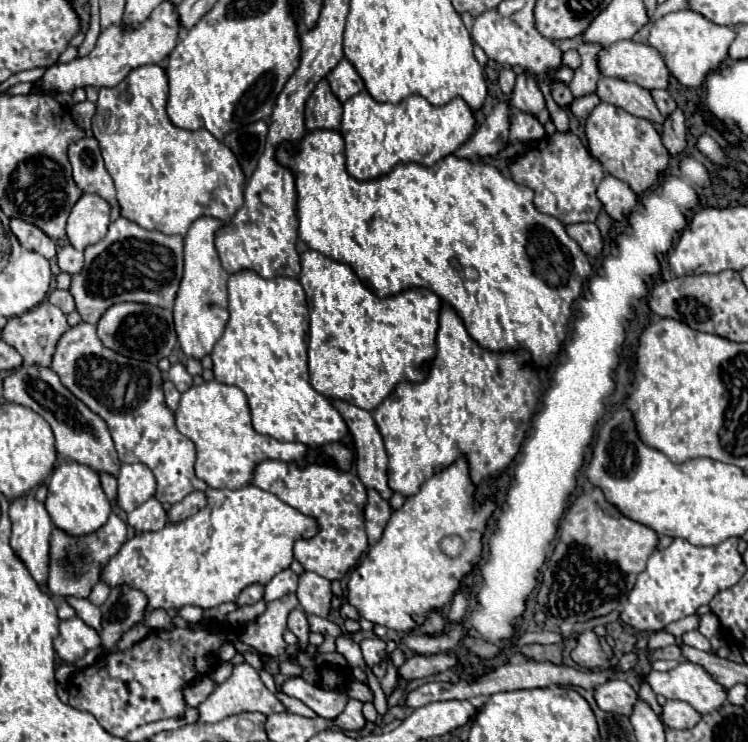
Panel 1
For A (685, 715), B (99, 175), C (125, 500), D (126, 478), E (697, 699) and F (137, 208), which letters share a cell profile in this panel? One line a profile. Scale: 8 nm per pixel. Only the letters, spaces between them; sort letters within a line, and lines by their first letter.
A
B
C D
E
F

